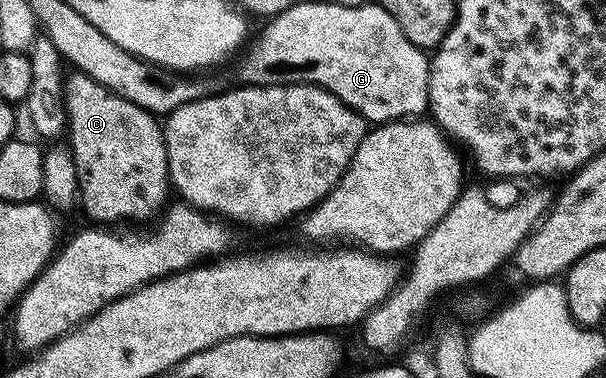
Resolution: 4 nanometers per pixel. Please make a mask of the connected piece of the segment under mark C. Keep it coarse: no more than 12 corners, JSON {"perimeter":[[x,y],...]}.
{"perimeter":[[64,78],[78,204],[100,226],[170,200],[161,121]]}

